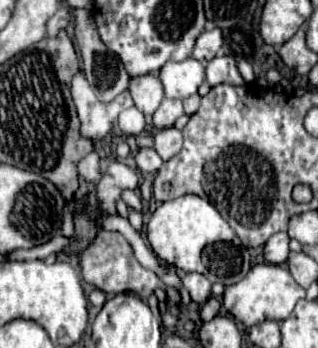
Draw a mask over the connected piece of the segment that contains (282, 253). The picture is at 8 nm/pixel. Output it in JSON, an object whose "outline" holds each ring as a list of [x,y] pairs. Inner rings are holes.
{"outline":[[[275,233],[265,243],[263,257],[265,257],[267,263],[273,263],[273,265],[285,263],[287,257],[289,257],[289,237],[287,237],[287,233]]]}

